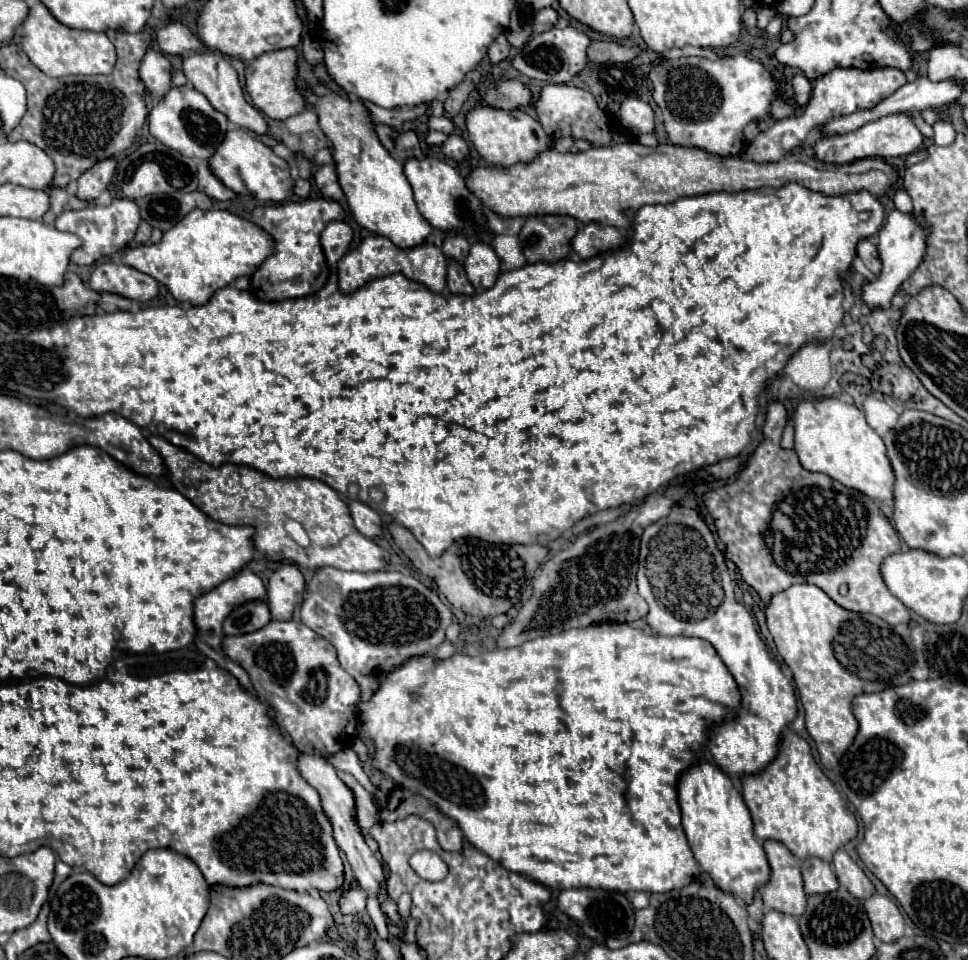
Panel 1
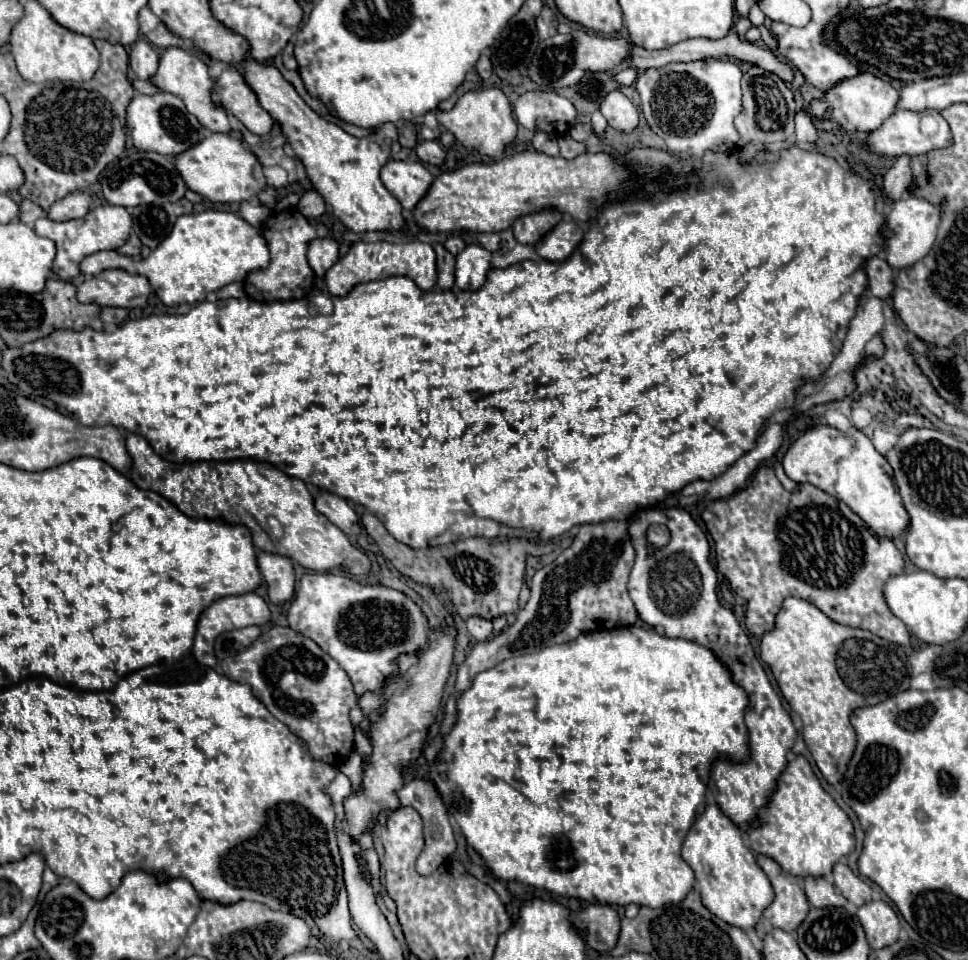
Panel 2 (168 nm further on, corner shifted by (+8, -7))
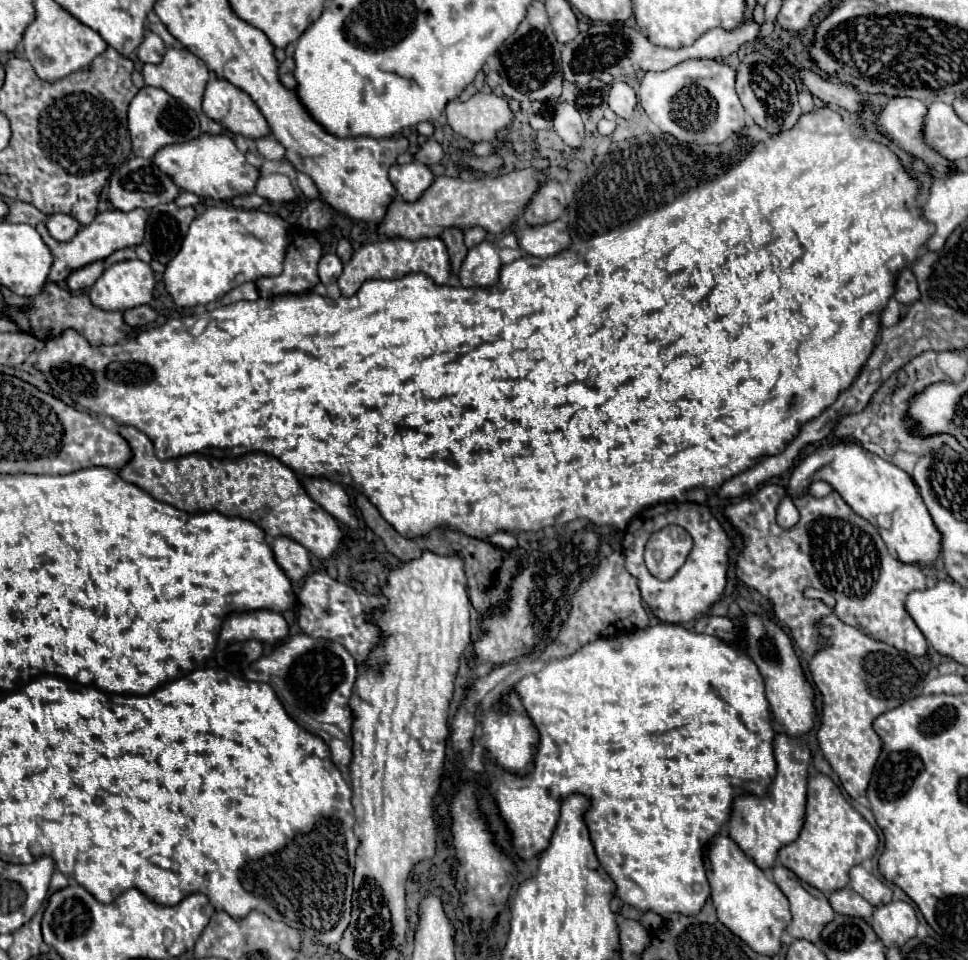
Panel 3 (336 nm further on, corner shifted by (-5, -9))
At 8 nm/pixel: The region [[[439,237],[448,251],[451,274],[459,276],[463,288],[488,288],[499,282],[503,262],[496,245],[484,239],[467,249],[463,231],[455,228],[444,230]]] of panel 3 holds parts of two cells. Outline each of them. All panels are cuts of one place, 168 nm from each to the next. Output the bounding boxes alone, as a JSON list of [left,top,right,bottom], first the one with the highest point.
[[439,228,468,276],[460,240,503,288]]

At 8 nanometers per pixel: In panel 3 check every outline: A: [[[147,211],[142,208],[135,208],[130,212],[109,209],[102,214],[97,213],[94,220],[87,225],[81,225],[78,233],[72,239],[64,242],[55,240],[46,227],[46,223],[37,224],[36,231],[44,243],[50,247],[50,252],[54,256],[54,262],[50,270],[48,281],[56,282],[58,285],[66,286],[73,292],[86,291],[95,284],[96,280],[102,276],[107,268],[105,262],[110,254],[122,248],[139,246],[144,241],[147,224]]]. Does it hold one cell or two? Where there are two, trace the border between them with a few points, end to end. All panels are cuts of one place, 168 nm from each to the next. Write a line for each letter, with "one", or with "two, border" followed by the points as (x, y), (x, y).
A: two, border (104, 260), (91, 261), (76, 269), (64, 281), (65, 285)

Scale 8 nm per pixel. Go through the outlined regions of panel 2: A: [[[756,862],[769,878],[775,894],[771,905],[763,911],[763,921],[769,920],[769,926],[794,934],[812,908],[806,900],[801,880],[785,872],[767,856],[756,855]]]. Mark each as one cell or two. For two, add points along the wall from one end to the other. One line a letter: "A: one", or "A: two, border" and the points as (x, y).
A: one

